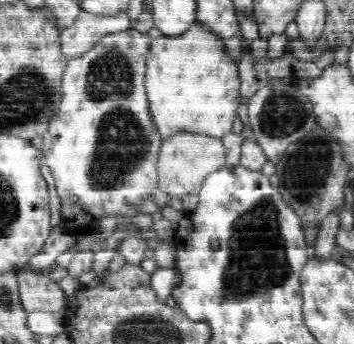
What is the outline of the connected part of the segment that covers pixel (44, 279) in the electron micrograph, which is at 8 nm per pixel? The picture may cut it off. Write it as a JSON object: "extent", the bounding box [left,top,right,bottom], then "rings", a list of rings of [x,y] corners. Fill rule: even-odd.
{"extent":[17,265,65,312],"rings":[[[27,265],[17,269],[19,300],[30,311],[56,312],[64,310],[65,293],[47,271],[38,271]]]}

